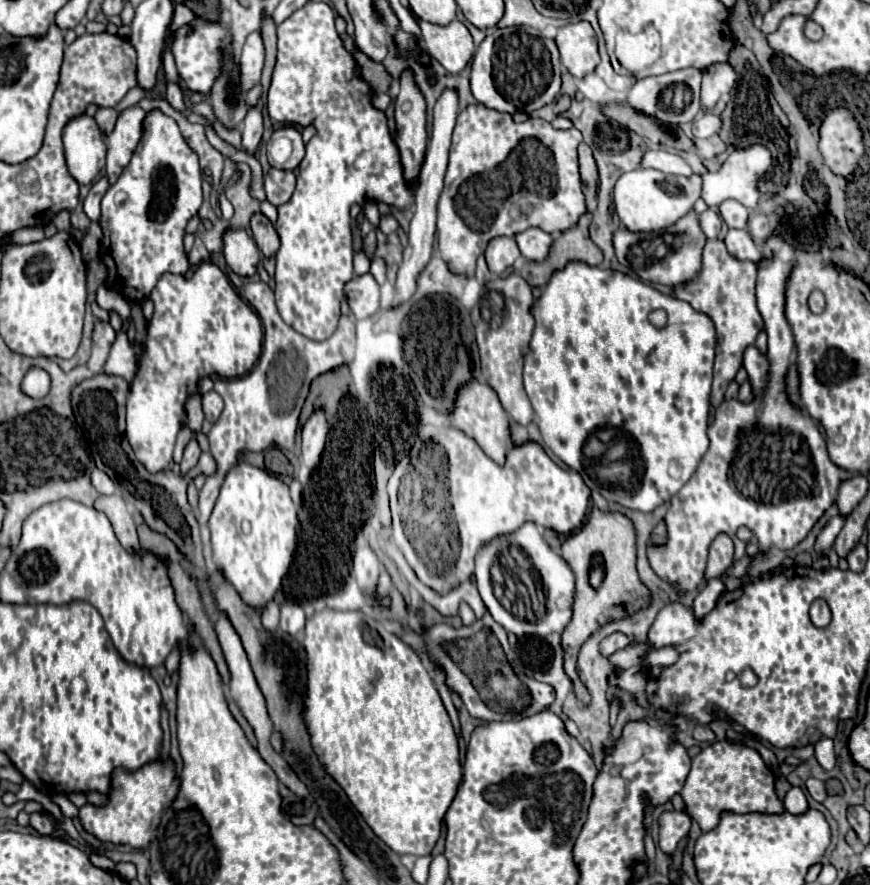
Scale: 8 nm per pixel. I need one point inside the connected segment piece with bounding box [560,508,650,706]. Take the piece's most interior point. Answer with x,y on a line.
608,534

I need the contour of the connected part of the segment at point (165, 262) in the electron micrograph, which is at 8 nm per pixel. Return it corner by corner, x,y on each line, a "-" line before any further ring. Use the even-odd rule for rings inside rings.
150,110
150,112
146,112
146,118
144,118
144,122
142,122
142,138
140,138
140,142
138,142
138,146
136,146
136,150
134,150
134,154
132,154
132,160
130,160
130,164
124,168
124,172
118,176
118,180
116,180
116,182
108,188
108,192
102,196
102,204
100,204
100,206
102,206
102,212
100,212
98,224
100,224
102,234
104,234
104,236
102,236
102,244
100,244
100,260
102,260
104,266
106,266
106,286
118,290
124,298
130,298
130,300
134,300
134,302
144,302
144,300
150,298
150,292
152,292
152,288
156,286
156,282
160,280
160,276
164,276
164,274
186,274
188,268
190,268
190,262
188,262
188,254
186,254
186,250
184,250
184,230
186,230
186,222
188,222
192,216
198,214
200,204
202,204
202,170
200,170
200,166
198,166
198,156
196,156
194,150
186,144
184,136
182,136
182,132
180,132
180,128
178,128
178,124
176,124
172,118
168,118
162,110

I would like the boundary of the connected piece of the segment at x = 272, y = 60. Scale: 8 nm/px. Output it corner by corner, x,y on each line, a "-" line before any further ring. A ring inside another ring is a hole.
264,18
262,24
262,36
264,36
264,46
266,46
266,62
264,62
264,70
262,70
262,96
266,96
268,88
270,88
270,76
276,64
276,28
274,22
270,18

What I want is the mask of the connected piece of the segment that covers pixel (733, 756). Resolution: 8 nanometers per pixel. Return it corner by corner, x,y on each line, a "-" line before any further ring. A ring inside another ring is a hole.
712,742
696,758
692,758
692,770
680,792
686,802
686,812
700,824
702,832
714,830
718,826
720,814
724,810
746,814
746,812
768,812
780,814
782,802
774,790
774,774
762,762
760,754
748,746
730,742

